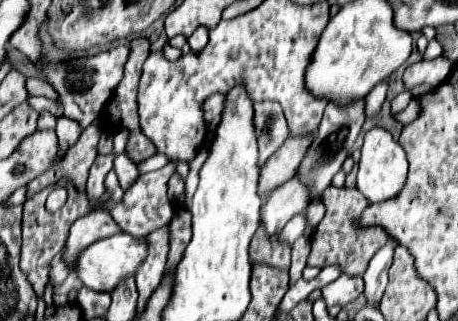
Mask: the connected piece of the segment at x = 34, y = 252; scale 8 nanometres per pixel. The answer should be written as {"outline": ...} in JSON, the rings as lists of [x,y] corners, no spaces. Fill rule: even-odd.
{"outline":[[[59,179],[55,185],[61,185],[69,191],[69,201],[57,211],[57,213],[49,213],[45,209],[45,199],[47,199],[47,193],[51,191],[51,187],[47,189],[41,189],[39,193],[35,193],[33,197],[29,197],[25,203],[23,203],[23,247],[21,247],[21,269],[27,273],[27,279],[29,283],[33,285],[35,293],[41,297],[43,295],[43,289],[45,289],[45,283],[49,279],[49,265],[51,265],[51,259],[63,251],[65,243],[67,243],[67,237],[69,237],[69,227],[75,219],[87,215],[89,211],[95,211],[97,207],[103,207],[105,201],[111,199],[111,193],[105,191],[97,201],[91,201],[87,197],[87,193],[81,193],[75,189],[75,185],[69,181],[69,179]]]}

